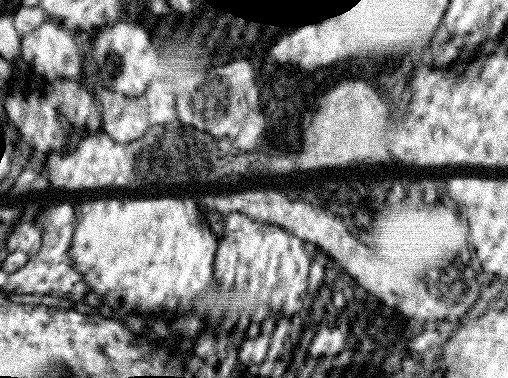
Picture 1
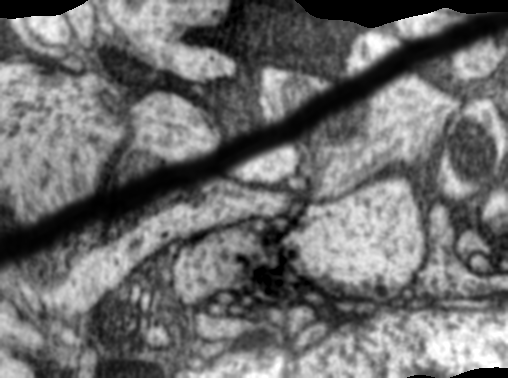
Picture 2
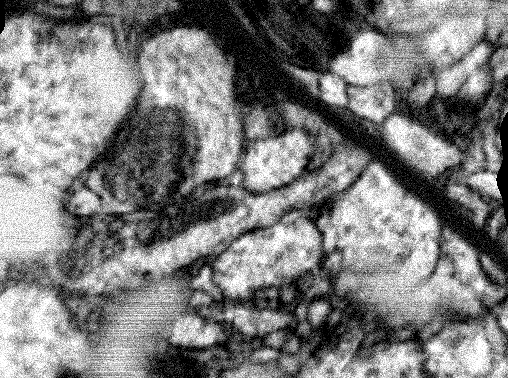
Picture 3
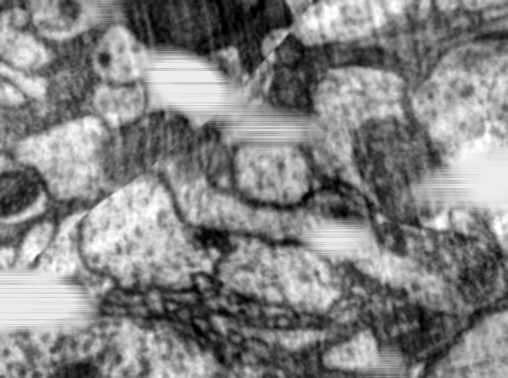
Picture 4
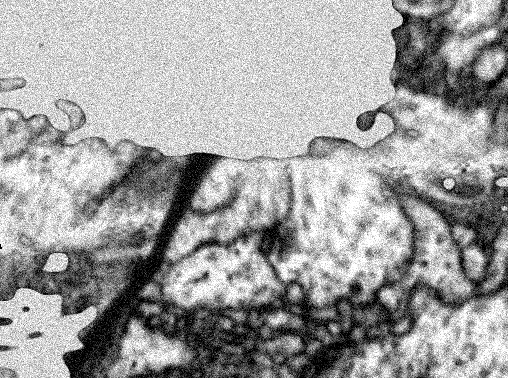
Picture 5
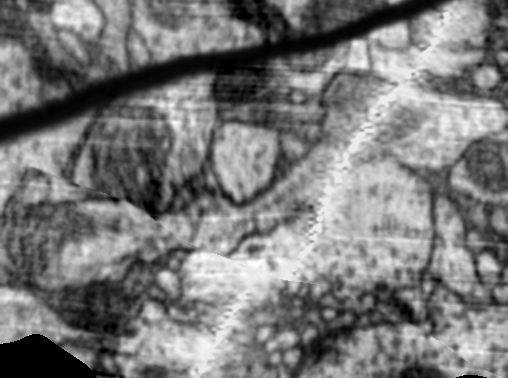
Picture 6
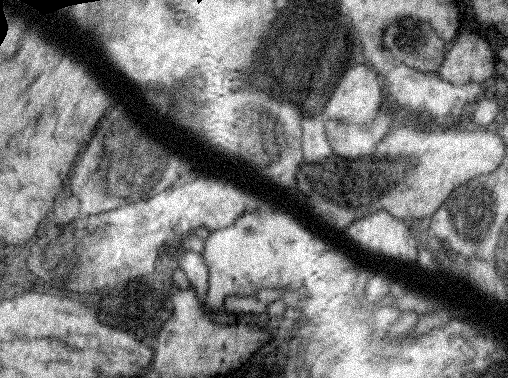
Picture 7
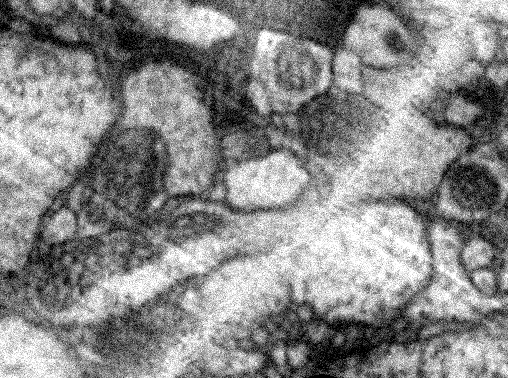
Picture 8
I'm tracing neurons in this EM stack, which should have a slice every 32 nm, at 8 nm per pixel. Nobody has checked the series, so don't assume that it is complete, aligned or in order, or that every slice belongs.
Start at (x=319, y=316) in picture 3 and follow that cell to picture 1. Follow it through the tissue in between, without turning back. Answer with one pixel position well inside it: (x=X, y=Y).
(x=206, y=345)

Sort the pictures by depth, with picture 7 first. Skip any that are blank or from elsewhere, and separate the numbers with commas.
7, 6, 5, 4, 3, 8, 1, 2

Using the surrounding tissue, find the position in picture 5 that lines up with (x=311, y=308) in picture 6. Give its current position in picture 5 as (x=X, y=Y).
(x=315, y=319)

